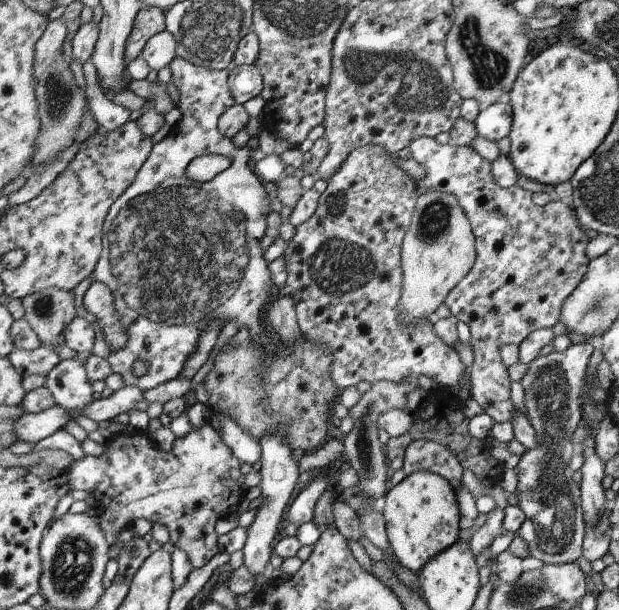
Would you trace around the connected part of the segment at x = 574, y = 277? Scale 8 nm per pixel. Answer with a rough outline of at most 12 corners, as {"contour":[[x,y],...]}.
{"contour":[[409,145],[476,263],[445,299],[469,397],[511,421],[499,347],[559,321],[591,238],[569,200],[502,188],[472,147]]}

